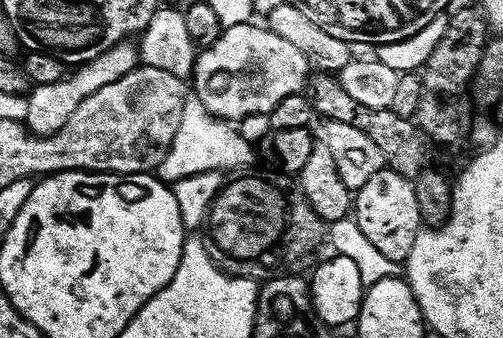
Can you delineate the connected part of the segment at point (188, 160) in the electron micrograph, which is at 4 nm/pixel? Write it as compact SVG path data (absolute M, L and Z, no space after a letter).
M185 95L182 126L178 126L178 135L174 138L174 146L170 146L170 154L166 154L166 158L160 163L159 175L169 185L175 186L188 176L219 169L220 160L233 160L236 164L252 164L258 160L258 152L253 145L246 142L246 138L242 138L239 127L232 125L231 128L228 122L211 116L196 95Z

